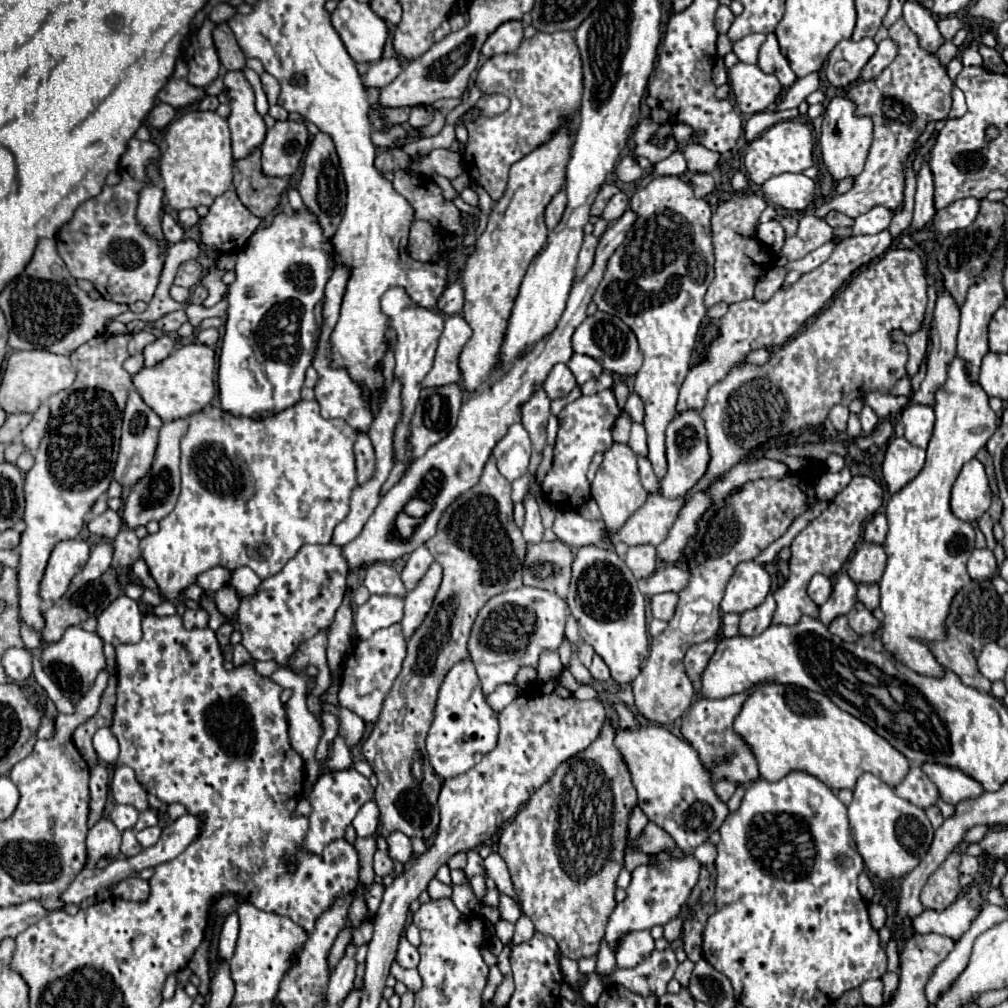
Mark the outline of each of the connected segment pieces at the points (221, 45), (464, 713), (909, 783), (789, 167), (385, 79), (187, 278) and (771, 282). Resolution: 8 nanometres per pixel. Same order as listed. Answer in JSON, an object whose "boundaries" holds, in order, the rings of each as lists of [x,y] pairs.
{"boundaries":[[[[226,22],[218,24],[212,30],[212,36],[214,36],[214,46],[216,46],[216,52],[218,52],[222,66],[226,70],[242,70],[246,66],[246,56],[240,50],[230,26]]],[[[464,658],[456,662],[446,674],[444,682],[440,684],[438,700],[434,706],[434,720],[426,736],[426,750],[432,768],[442,780],[468,772],[482,760],[484,752],[496,748],[498,730],[500,730],[498,716],[488,706],[486,696],[482,694],[482,686],[476,676],[472,660]]],[[[912,766],[908,770],[906,778],[894,788],[894,792],[900,798],[912,802],[914,806],[918,806],[922,810],[930,808],[938,800],[938,788],[936,788],[936,784],[922,772],[920,766]]],[[[794,120],[780,121],[750,142],[744,154],[744,170],[748,178],[758,186],[784,172],[804,172],[814,164],[812,146],[814,146],[812,132],[806,124],[794,122]]],[[[388,58],[388,60],[378,60],[374,62],[366,76],[364,76],[364,86],[366,88],[384,88],[388,86],[398,74],[402,72],[402,62],[398,58]]],[[[188,260],[180,264],[174,284],[184,288],[194,288],[200,282],[200,278],[202,278],[202,264],[198,260]]],[[[774,266],[774,268],[768,270],[766,278],[764,278],[764,280],[758,284],[758,288],[756,288],[756,298],[758,298],[758,302],[766,302],[768,298],[774,296],[774,292],[782,286],[784,274],[786,274],[786,270],[780,268],[780,266]]]]}

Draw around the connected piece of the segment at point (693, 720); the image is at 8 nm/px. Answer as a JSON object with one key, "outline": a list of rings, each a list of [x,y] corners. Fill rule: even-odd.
{"outline":[[[746,692],[718,700],[700,698],[690,708],[690,712],[682,718],[682,736],[698,750],[702,764],[712,772],[714,780],[728,778],[736,784],[748,784],[760,778],[754,754],[750,752],[748,744],[744,744],[744,740],[732,730],[734,716],[738,716],[738,708],[742,708],[742,700],[746,700]]]}

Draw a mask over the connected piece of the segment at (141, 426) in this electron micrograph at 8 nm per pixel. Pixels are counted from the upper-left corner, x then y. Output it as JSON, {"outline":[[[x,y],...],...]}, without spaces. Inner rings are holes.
{"outline":[[[130,390],[126,410],[124,410],[124,426],[122,426],[122,440],[120,440],[120,452],[118,462],[114,468],[114,480],[118,480],[122,486],[136,484],[154,462],[154,448],[158,444],[158,428],[162,426],[162,420],[144,404],[140,394],[136,390]]]}

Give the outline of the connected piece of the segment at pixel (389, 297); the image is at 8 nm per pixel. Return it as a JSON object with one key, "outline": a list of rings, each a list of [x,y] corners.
{"outline":[[[394,286],[388,288],[382,298],[380,298],[380,306],[382,312],[388,316],[390,326],[396,330],[398,334],[398,344],[396,344],[396,378],[400,378],[402,382],[402,422],[396,428],[396,440],[394,440],[394,448],[396,448],[396,460],[406,460],[408,458],[408,448],[406,448],[406,440],[408,440],[408,424],[410,424],[410,416],[414,414],[414,406],[418,402],[418,394],[420,394],[420,384],[424,380],[424,376],[430,372],[432,368],[432,360],[434,360],[434,352],[438,346],[438,338],[442,334],[444,328],[444,318],[428,308],[420,308],[408,294],[404,288]]]}

